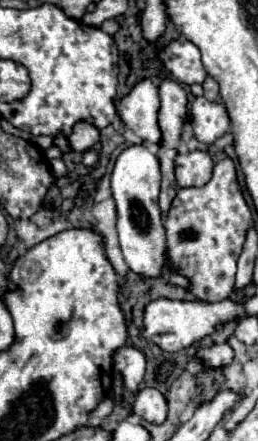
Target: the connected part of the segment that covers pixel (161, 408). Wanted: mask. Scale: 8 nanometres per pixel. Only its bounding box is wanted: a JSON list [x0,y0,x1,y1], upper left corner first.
[131,388,167,424]

